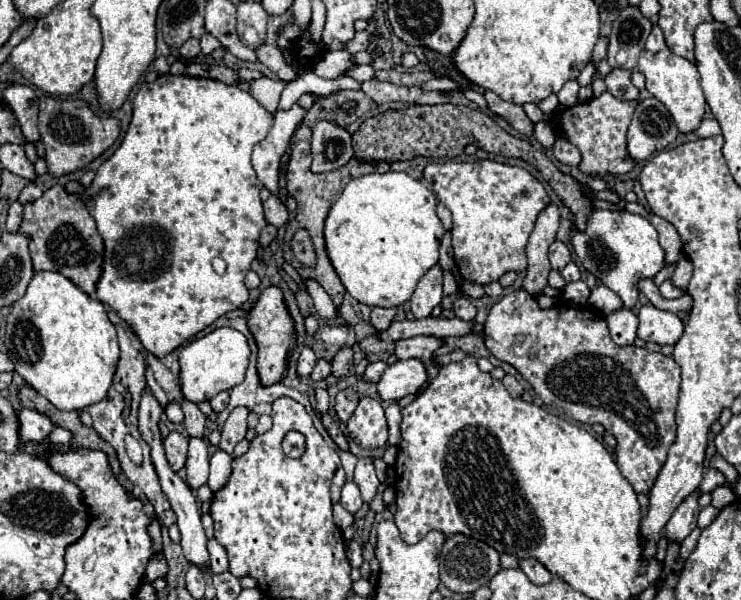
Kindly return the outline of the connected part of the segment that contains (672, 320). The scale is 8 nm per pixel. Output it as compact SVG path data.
M646 304L638 310L638 320L638 338L644 342L676 344L684 332L684 326L676 314L658 310L652 304Z

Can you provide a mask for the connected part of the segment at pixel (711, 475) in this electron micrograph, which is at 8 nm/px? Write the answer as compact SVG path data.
M708 470L708 472L704 474L702 484L698 486L698 496L708 494L708 492L712 492L714 488L718 488L718 486L722 486L722 484L724 484L724 476L722 476L718 470Z

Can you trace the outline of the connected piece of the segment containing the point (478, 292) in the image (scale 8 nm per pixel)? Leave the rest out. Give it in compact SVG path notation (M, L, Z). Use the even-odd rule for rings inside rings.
M462 282L462 288L460 288L468 298L480 298L484 296L484 286L482 284L474 284L474 282Z

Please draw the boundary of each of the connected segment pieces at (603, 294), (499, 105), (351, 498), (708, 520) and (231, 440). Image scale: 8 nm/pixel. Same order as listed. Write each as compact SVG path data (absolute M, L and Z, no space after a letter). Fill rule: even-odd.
M596 286L590 294L590 304L604 316L622 308L622 300L606 286Z
M486 90L486 92L484 92L484 98L486 98L486 102L488 102L488 108L490 108L494 114L498 114L502 120L506 120L512 128L516 128L518 132L522 132L522 134L526 136L533 134L534 124L528 116L526 116L522 106L502 100L502 98L496 96L492 90Z
M346 482L346 484L344 484L340 504L342 504L342 506L348 510L348 512L352 512L352 514L356 514L356 510L362 506L360 490L358 490L358 486L356 486L354 482Z
M708 505L706 508L701 509L697 518L697 527L701 530L705 529L713 522L718 513L719 510L712 505Z
M244 406L232 410L232 414L228 416L226 424L222 426L220 450L232 454L234 446L236 446L240 440L244 440L246 430L248 430L248 426L246 426L246 416L248 416L248 408L244 408Z

